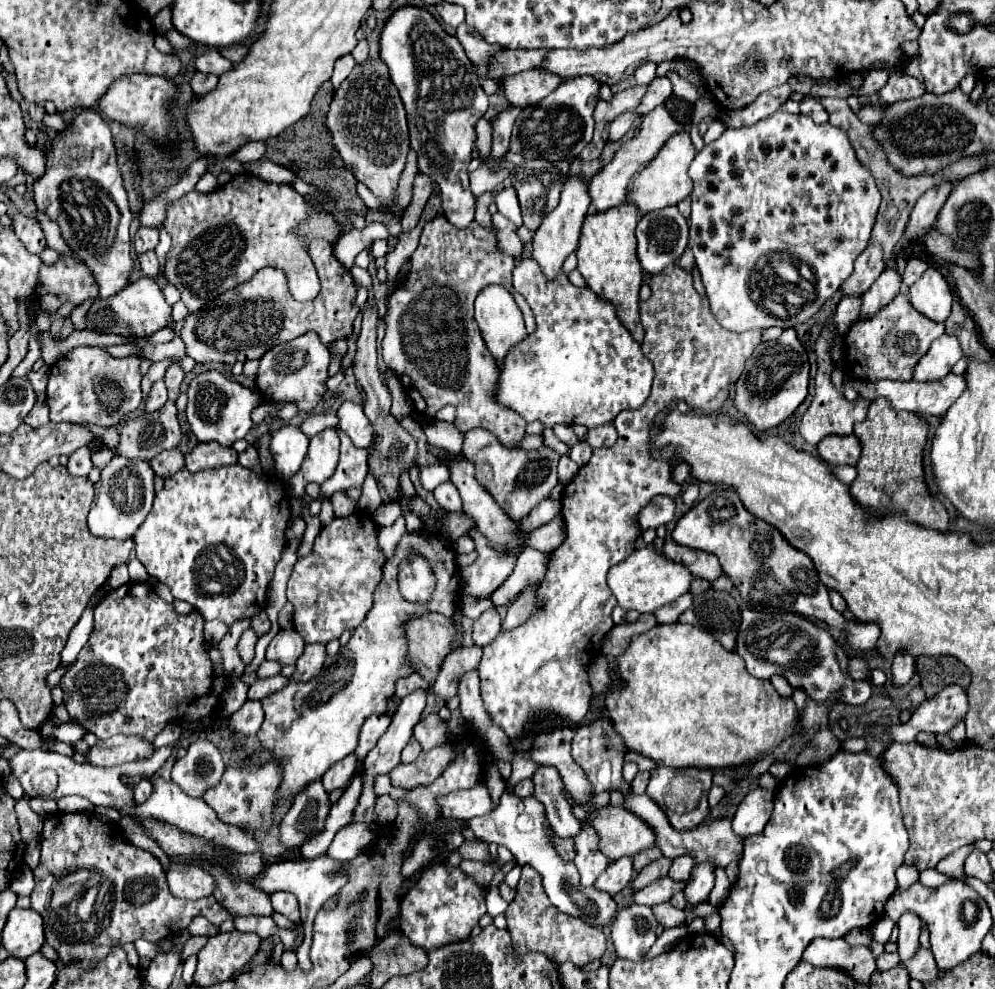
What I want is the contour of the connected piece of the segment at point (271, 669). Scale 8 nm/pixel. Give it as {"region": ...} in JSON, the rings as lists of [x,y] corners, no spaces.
{"region":[[[264,660],[257,669],[257,676],[265,679],[269,676],[275,676],[275,674],[281,674],[282,666],[278,662]]]}

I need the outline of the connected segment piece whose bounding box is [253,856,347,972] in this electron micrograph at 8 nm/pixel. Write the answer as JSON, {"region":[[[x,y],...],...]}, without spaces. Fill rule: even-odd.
{"region":[[[321,856],[317,860],[305,862],[305,860],[281,860],[275,864],[269,864],[255,880],[253,884],[259,890],[265,890],[267,894],[277,892],[277,890],[287,890],[293,892],[299,900],[301,922],[304,927],[304,940],[302,945],[297,950],[298,965],[305,972],[309,972],[312,968],[312,963],[309,958],[309,948],[312,942],[312,929],[315,914],[317,910],[325,904],[325,900],[329,900],[329,896],[333,896],[345,882],[347,882],[347,874],[341,872],[341,864],[343,862],[335,862],[329,860],[327,856]]]}

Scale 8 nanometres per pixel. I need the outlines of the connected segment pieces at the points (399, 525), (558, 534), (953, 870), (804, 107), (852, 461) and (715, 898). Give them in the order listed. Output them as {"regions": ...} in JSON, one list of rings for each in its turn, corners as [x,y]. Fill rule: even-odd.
{"regions":[[[[399,516],[399,518],[397,518],[397,522],[395,522],[393,526],[379,530],[379,550],[383,552],[385,562],[387,562],[387,558],[389,558],[389,556],[393,556],[393,552],[395,552],[395,548],[397,548],[397,544],[399,544],[399,540],[401,540],[401,536],[403,536],[405,532],[407,532],[407,528],[405,528],[405,518],[403,518],[403,516]]],[[[557,517],[551,520],[549,524],[545,524],[545,526],[531,533],[529,536],[529,546],[549,554],[549,552],[553,552],[563,542],[563,538],[565,538],[565,529],[562,520]]],[[[969,844],[969,846],[963,846],[959,850],[955,850],[953,854],[949,854],[947,858],[943,858],[939,864],[937,864],[937,872],[941,874],[949,874],[953,878],[963,878],[963,862],[967,858],[967,852],[971,850],[973,852],[975,844]]],[[[805,98],[801,102],[801,114],[809,116],[815,124],[825,124],[829,120],[827,110],[819,104],[819,100],[813,100],[813,98]]],[[[853,434],[827,436],[825,440],[821,440],[821,444],[817,444],[817,452],[821,460],[831,466],[839,466],[839,464],[855,466],[861,456],[861,444]]],[[[715,868],[715,886],[713,886],[713,892],[709,896],[709,904],[711,906],[721,906],[727,900],[729,890],[731,890],[731,884],[727,880],[725,870],[723,868]]]]}

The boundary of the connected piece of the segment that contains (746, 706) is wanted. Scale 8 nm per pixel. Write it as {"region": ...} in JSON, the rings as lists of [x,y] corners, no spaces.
{"region":[[[659,624],[639,634],[627,652],[617,658],[623,688],[613,688],[605,696],[605,706],[629,750],[635,750],[657,764],[669,768],[737,768],[753,764],[761,754],[773,752],[783,740],[795,734],[797,706],[793,698],[779,696],[769,680],[751,676],[745,662],[725,650],[709,632],[681,624]]]}

